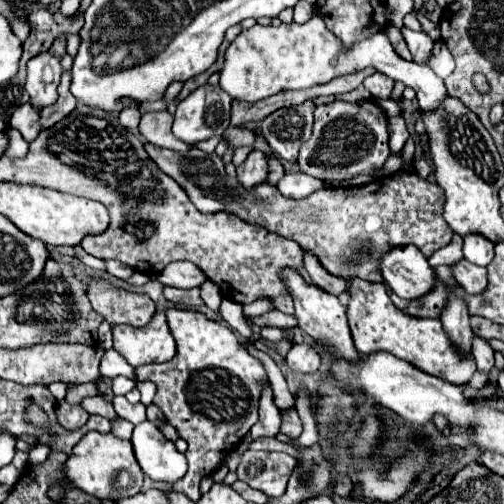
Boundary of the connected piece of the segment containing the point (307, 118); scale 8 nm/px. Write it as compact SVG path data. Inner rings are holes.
M305 101L297 107L277 109L261 121L261 133L277 157L291 163L297 161L297 151L301 143L311 137L313 109L315 103Z

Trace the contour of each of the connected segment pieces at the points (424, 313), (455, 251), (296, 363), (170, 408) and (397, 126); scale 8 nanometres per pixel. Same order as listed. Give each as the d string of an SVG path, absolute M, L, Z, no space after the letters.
M437 279L435 289L429 295L415 299L415 301L405 301L397 297L395 293L391 293L393 305L411 317L439 317L445 305L445 297L447 297L447 287L439 279Z
M455 235L453 241L451 241L447 247L435 251L435 253L429 257L429 265L431 265L431 267L437 267L437 265L443 265L443 263L445 263L445 265L459 263L459 261L463 259L461 247L463 247L463 239L459 239L459 235Z
M293 345L291 353L287 353L287 365L293 371L301 373L315 373L317 367L321 365L321 357L313 351L311 345Z
M175 307L167 309L167 321L177 343L175 357L167 363L137 367L135 379L157 385L153 403L189 445L185 453L189 471L181 481L173 483L173 489L191 501L199 501L201 479L211 475L257 423L261 385L269 379L263 363L249 355L227 325L211 321L199 311Z
M401 115L397 117L389 117L389 145L391 145L391 151L397 153L403 149L407 137L409 137L409 131L407 131L407 125L405 125L405 119Z

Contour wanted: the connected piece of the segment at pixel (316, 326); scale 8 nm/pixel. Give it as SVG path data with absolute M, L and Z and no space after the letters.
M293 269L283 271L283 281L295 301L295 317L299 321L299 327L305 333L309 333L315 341L329 343L329 347L333 347L333 351L337 351L337 355L341 355L341 359L361 359L355 345L353 345L351 331L347 325L347 307L341 305L339 299L329 295L327 291L321 291L315 285L307 285Z

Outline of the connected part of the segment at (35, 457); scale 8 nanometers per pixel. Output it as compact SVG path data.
M39 443L39 445L35 445L31 449L31 453L29 453L29 463L41 463L41 461L45 461L49 451L51 451L51 443Z

